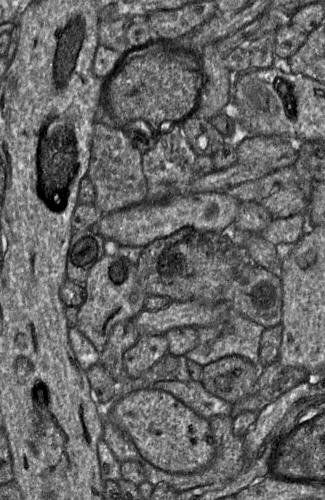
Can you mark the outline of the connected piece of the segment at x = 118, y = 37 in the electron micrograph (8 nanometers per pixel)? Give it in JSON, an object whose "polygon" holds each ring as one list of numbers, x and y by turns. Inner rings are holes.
{"polygon":[[128,17,99,21,99,44,118,52,118,60,124,59,136,48,130,45,126,39,126,31,132,22,133,19]]}

